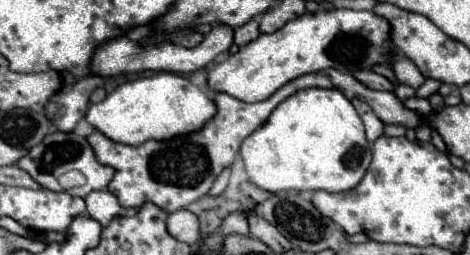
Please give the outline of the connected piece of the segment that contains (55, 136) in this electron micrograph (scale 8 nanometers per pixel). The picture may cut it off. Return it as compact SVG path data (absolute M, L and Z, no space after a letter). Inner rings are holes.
M50 131L42 143L38 143L36 147L32 147L28 151L26 157L22 157L18 163L16 163L20 169L28 171L32 175L34 181L38 181L44 189L50 189L50 191L62 191L60 183L58 183L58 177L70 169L78 169L86 175L88 183L84 187L76 187L76 189L70 189L68 193L72 193L74 197L86 197L88 193L92 191L98 191L98 189L106 189L114 177L114 169L108 167L108 165L100 165L96 161L96 155L90 147L90 143L86 141L86 137L80 137L76 133L60 133L60 131Z

